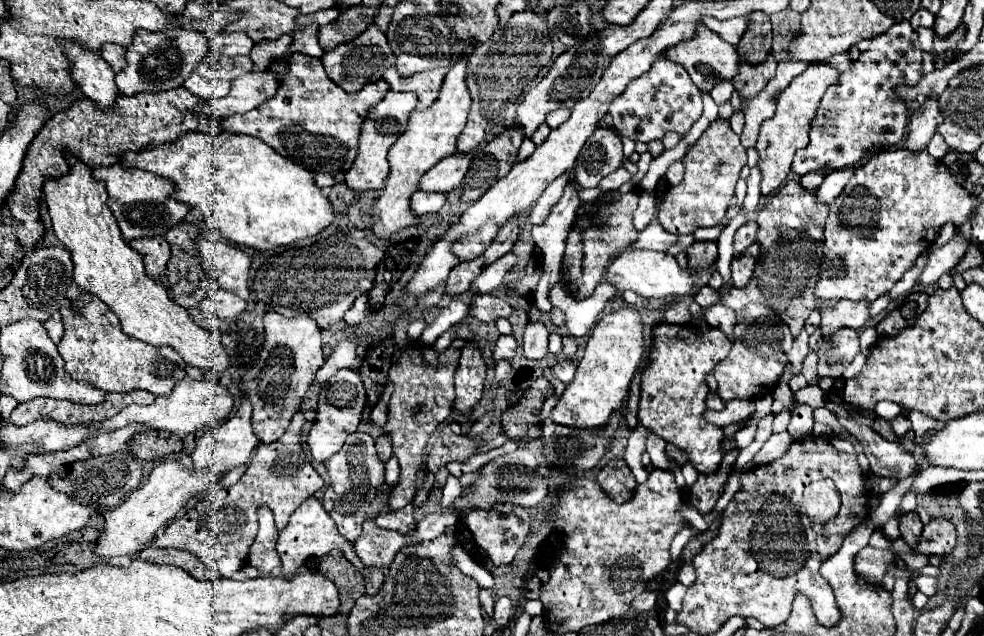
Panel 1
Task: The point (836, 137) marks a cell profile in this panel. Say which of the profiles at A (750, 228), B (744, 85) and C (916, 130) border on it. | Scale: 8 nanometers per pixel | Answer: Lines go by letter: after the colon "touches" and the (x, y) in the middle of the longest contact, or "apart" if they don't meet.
A: apart
B: apart
C: touches (905, 127)

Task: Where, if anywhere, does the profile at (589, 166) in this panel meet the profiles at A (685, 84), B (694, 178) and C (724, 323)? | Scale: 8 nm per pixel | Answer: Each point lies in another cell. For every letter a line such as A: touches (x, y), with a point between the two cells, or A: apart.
A: touches (617, 131)
B: apart
C: apart

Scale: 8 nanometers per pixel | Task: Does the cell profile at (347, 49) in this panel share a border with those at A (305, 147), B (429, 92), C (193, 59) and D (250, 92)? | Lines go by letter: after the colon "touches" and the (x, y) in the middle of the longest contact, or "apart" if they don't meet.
A: touches (340, 86)
B: touches (384, 71)
C: apart
D: apart

